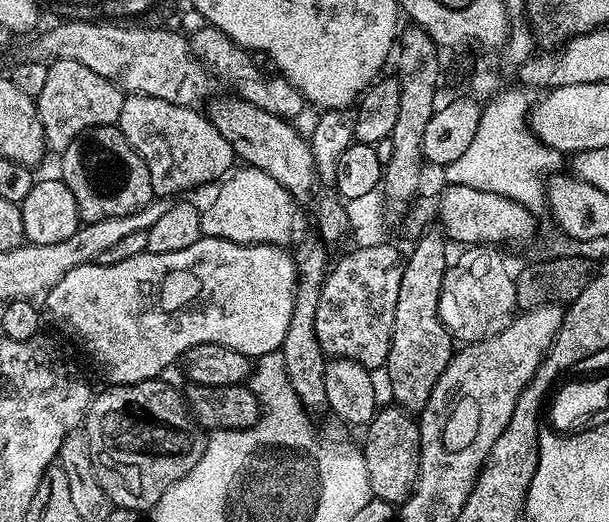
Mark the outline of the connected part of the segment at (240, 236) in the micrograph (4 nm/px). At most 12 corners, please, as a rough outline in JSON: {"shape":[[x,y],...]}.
{"shape":[[251,167],[219,186],[203,236],[284,245],[294,198]]}

